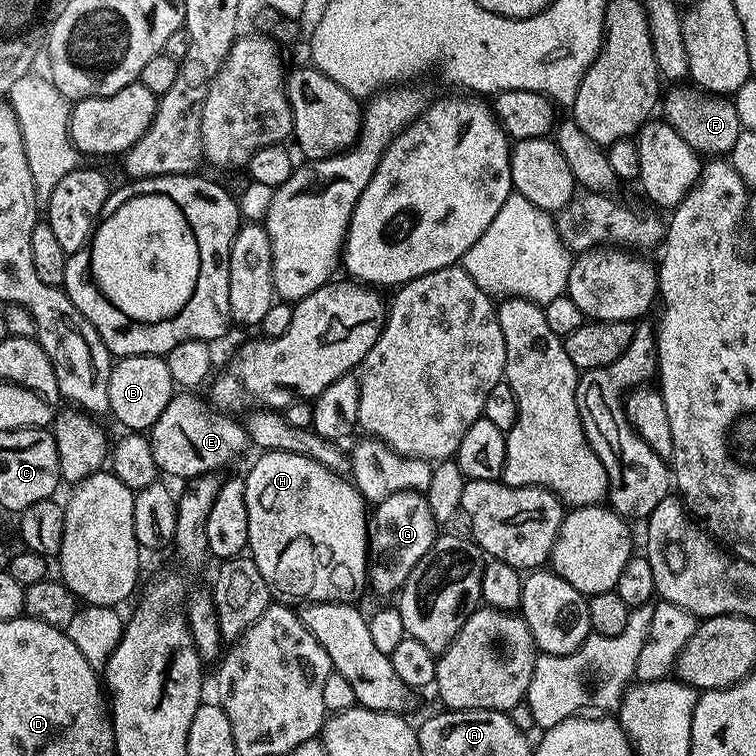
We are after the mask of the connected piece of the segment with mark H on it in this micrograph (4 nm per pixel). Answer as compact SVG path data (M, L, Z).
M264 452L253 462L252 469L249 470L248 476L243 477L243 481L246 486L246 514L248 515L246 548L250 553L250 559L258 566L262 578L266 578L269 589L273 593L281 592L284 596L293 596L296 602L311 602L313 600L352 602L357 599L355 596L360 591L365 591L368 578L370 512L366 507L364 497L361 496L351 479L340 476L337 472L332 472L326 466L319 464L317 460L311 460L297 452Z

